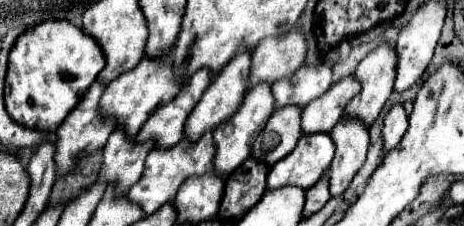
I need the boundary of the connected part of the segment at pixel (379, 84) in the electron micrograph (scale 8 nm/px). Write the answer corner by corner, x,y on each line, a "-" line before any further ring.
388,41
380,43
366,55
354,73
362,83
362,89
358,97
346,105
348,117
360,117
366,125
378,117
394,89
394,61
398,61
398,55

